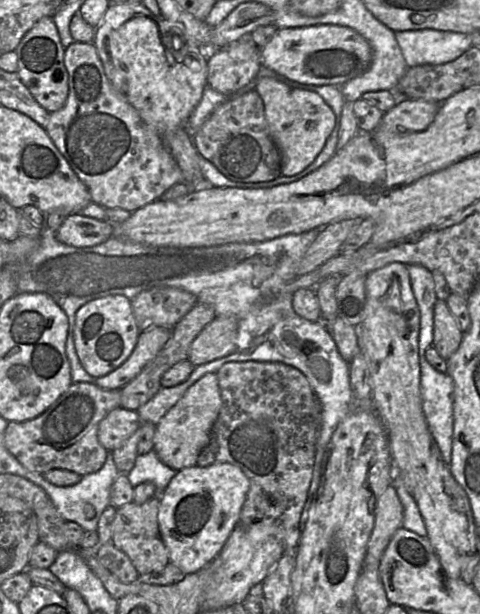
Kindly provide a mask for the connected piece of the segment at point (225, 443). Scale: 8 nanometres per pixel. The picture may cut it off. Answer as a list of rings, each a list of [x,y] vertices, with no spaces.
[[[228,362],[216,373],[222,406],[212,427],[210,441],[197,458],[197,465],[231,463],[247,476],[250,487],[242,507],[239,524],[269,523],[285,544],[286,551],[296,551],[300,537],[299,520],[315,464],[315,445],[319,428],[320,405],[308,379],[298,369],[281,362]]]

